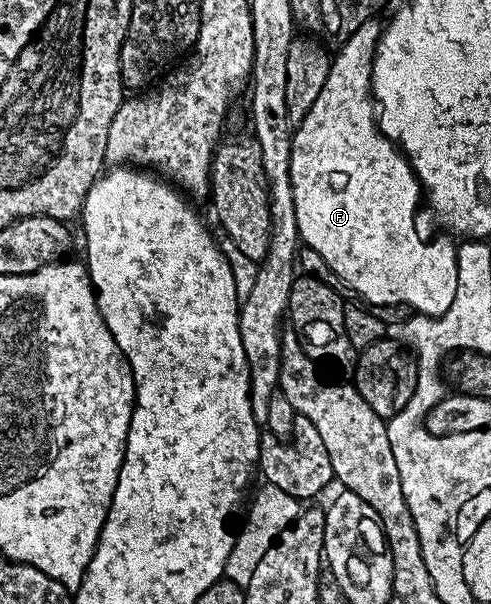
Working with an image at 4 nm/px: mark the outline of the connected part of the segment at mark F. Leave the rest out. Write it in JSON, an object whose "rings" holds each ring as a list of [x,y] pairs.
{"rings":[[[376,18],[368,19],[351,37],[347,37],[340,44],[341,47],[332,56],[327,73],[327,82],[319,92],[319,98],[315,100],[315,105],[307,111],[307,117],[296,124],[293,132],[293,144],[291,145],[291,189],[293,190],[293,200],[295,201],[295,221],[297,222],[297,233],[300,242],[304,246],[315,249],[323,257],[330,269],[336,273],[342,284],[348,286],[357,295],[362,295],[366,304],[377,305],[409,305],[414,313],[436,317],[447,313],[451,309],[451,301],[455,301],[455,285],[459,285],[459,265],[457,264],[458,244],[452,238],[434,237],[432,239],[421,239],[417,232],[417,212],[423,203],[423,188],[417,181],[417,175],[413,172],[413,167],[409,160],[401,154],[400,147],[391,142],[384,135],[375,118],[375,100],[371,94],[373,82],[371,73],[373,72],[373,54],[377,48],[377,43],[381,40],[383,30],[382,24]]]}

